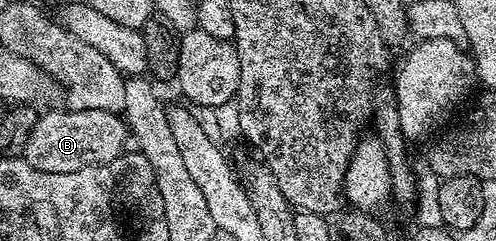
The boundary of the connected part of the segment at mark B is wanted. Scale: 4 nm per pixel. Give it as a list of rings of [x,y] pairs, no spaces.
[[[46,109],[41,112],[36,121],[36,129],[32,129],[32,137],[28,137],[26,163],[32,165],[32,169],[40,169],[40,173],[76,173],[85,167],[99,167],[105,163],[111,163],[123,154],[122,147],[128,143],[128,128],[126,120],[121,114],[104,109],[84,109],[83,111],[72,111],[61,109]]]

